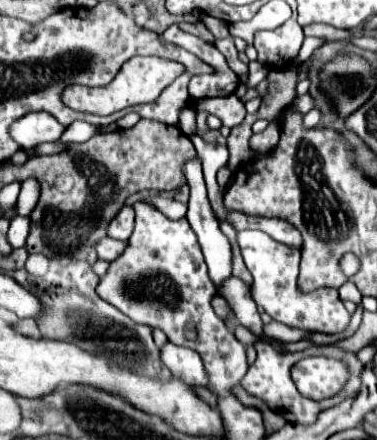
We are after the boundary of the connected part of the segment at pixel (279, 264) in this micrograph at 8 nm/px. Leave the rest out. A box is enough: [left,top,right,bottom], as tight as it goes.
[239,231,351,333]

